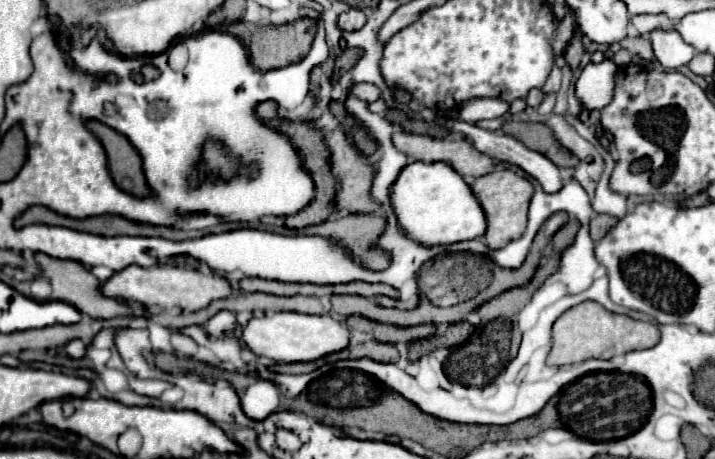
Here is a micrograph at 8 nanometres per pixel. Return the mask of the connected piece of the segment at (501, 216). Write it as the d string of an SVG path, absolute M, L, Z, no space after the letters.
M496 170L488 176L478 178L472 184L472 190L476 194L476 198L480 200L486 220L488 220L488 230L486 230L486 242L492 250L496 248L504 248L510 240L516 240L524 234L526 222L528 222L528 204L534 192L534 186L526 180L520 178L516 172L512 170Z

